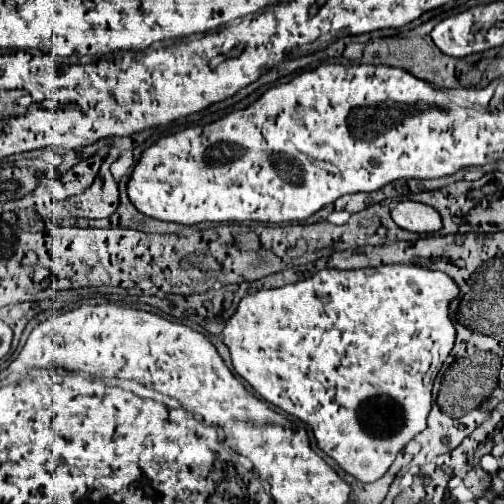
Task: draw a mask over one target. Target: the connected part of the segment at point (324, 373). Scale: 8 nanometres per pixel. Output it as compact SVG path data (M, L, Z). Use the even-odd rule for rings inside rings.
M382 265L382 267L372 267L372 269L356 269L356 271L336 271L336 269L324 269L312 275L310 279L302 279L292 285L284 285L280 289L262 289L256 291L254 295L246 295L234 317L226 323L222 341L228 345L232 363L236 373L252 385L252 389L264 397L268 403L280 407L288 415L296 415L300 421L312 427L316 435L318 449L324 451L328 457L332 457L346 473L356 477L362 483L372 483L380 479L392 461L396 459L398 451L414 439L420 431L426 429L426 417L432 407L432 383L450 355L454 347L454 337L456 329L448 317L448 303L458 295L458 289L454 281L440 273L440 271L428 271L416 265Z

